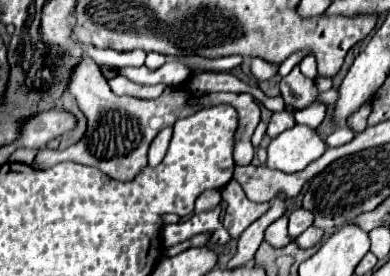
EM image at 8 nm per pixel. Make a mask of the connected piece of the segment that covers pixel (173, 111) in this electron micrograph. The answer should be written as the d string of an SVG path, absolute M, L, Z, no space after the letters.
M82 56L82 60L74 66L74 72L70 74L66 90L76 98L80 110L88 118L86 136L78 144L66 148L64 152L46 152L46 148L42 148L34 158L34 166L38 168L52 168L54 164L70 160L70 162L94 166L114 180L130 182L138 176L142 168L146 168L146 154L148 154L148 146L154 140L154 136L162 128L168 128L176 120L186 118L196 112L186 106L186 100L190 100L192 96L186 86L166 88L164 94L156 100L116 96L110 90L108 82L104 80L98 64L88 56Z

